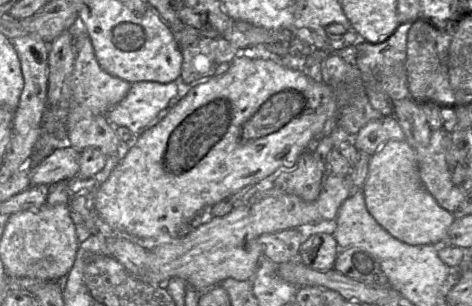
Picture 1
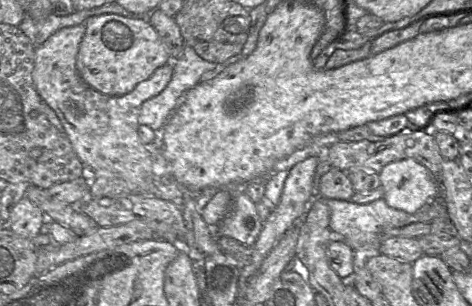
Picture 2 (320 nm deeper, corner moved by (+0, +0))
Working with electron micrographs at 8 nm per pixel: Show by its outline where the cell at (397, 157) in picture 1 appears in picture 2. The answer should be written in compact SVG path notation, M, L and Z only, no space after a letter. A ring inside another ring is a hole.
M408 158L387 164L379 173L383 199L391 208L413 215L441 194L430 171Z

